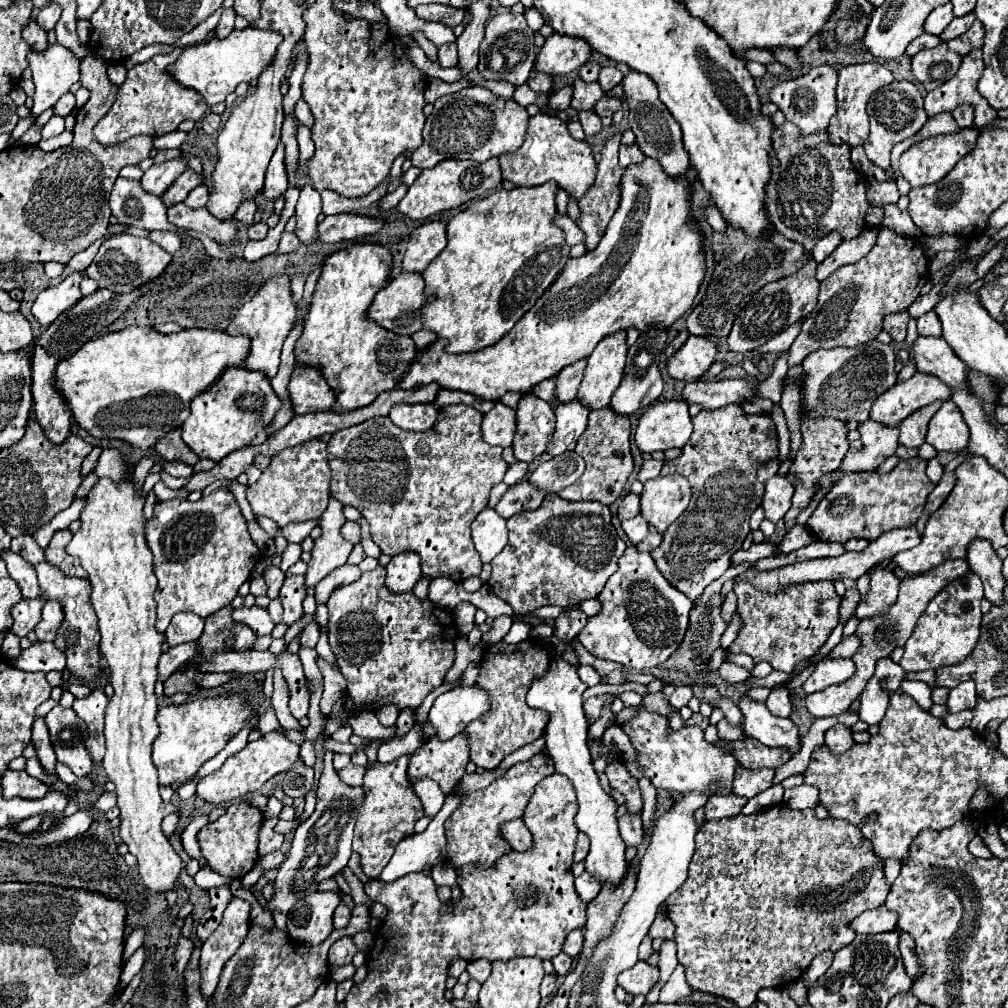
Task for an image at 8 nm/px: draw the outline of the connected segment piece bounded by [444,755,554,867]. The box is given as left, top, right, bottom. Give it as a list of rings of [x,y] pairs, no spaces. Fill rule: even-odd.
[[[534,755],[530,761],[510,767],[502,779],[496,779],[486,789],[464,793],[458,809],[448,817],[444,825],[448,839],[448,861],[452,863],[452,867],[462,867],[466,863],[496,863],[496,859],[504,855],[504,851],[510,851],[508,843],[504,843],[504,839],[500,839],[498,835],[500,823],[522,817],[532,789],[552,773],[552,759],[548,759],[548,755]]]

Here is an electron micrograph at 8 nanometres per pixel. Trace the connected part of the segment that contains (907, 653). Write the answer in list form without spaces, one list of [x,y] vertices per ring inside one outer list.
[[[966,573],[964,577],[948,583],[926,607],[920,615],[912,637],[906,643],[900,665],[904,671],[924,671],[924,669],[940,669],[946,665],[962,663],[976,647],[980,637],[980,601],[984,599],[984,589],[976,573]]]

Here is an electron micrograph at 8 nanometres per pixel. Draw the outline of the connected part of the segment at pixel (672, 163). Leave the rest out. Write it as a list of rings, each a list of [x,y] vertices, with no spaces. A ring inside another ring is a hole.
[[[630,71],[624,77],[624,93],[626,93],[626,101],[628,101],[628,121],[630,121],[630,129],[636,135],[636,143],[640,147],[640,151],[658,161],[664,169],[664,173],[668,177],[680,177],[690,169],[690,155],[682,145],[682,131],[680,125],[676,123],[676,119],[670,115],[670,111],[664,107],[664,103],[658,99],[658,87],[656,83],[652,83],[652,79],[644,73],[636,73]]]

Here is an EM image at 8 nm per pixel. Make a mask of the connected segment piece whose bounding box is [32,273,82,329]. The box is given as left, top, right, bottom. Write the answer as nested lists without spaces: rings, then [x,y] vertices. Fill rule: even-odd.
[[[72,273],[66,281],[62,281],[54,289],[44,289],[38,293],[34,305],[32,305],[32,315],[40,323],[40,327],[50,327],[54,319],[58,319],[62,313],[72,309],[80,299],[82,293],[78,289],[82,281],[80,273]]]

